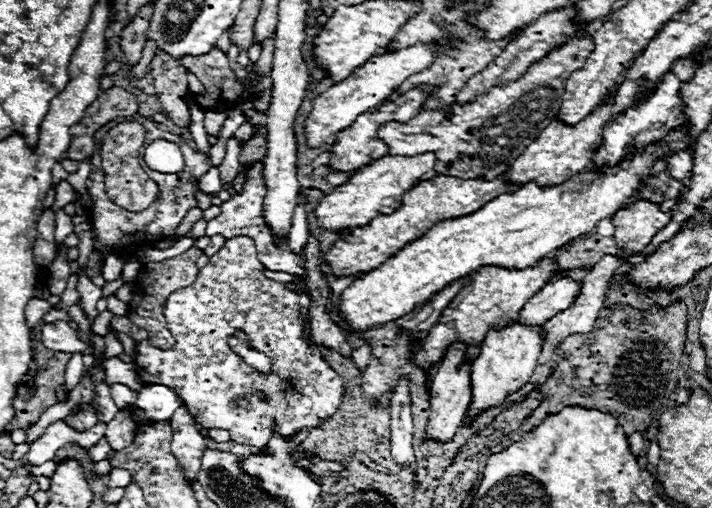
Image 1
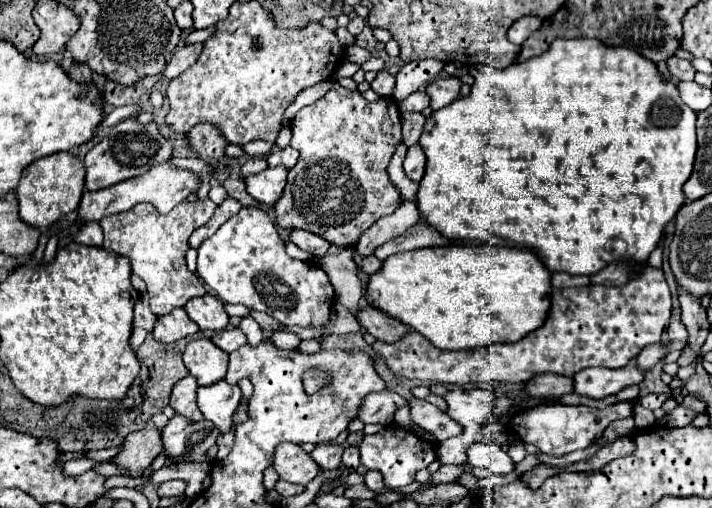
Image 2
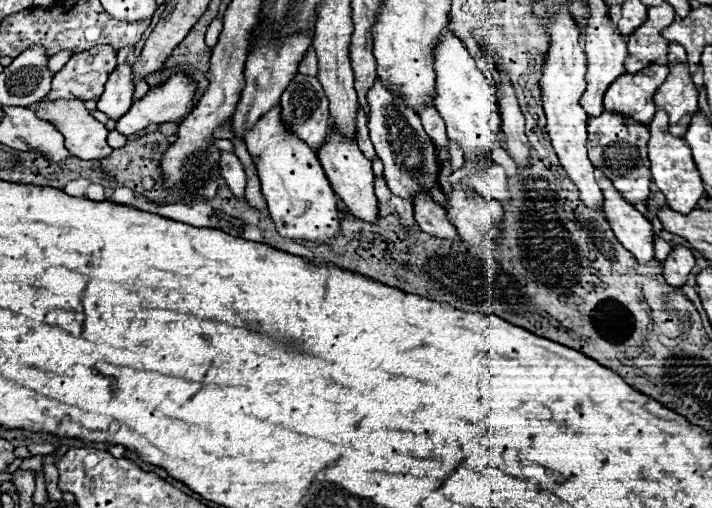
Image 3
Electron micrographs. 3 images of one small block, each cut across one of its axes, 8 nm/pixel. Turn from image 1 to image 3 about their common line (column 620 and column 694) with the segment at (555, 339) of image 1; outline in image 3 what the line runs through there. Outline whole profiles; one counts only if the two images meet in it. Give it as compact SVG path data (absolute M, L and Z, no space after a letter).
M674 246L672 252L668 254L668 258L662 262L662 270L664 270L664 278L670 286L682 288L686 284L686 278L692 270L692 266L696 264L696 258L692 256L692 250L686 246Z

